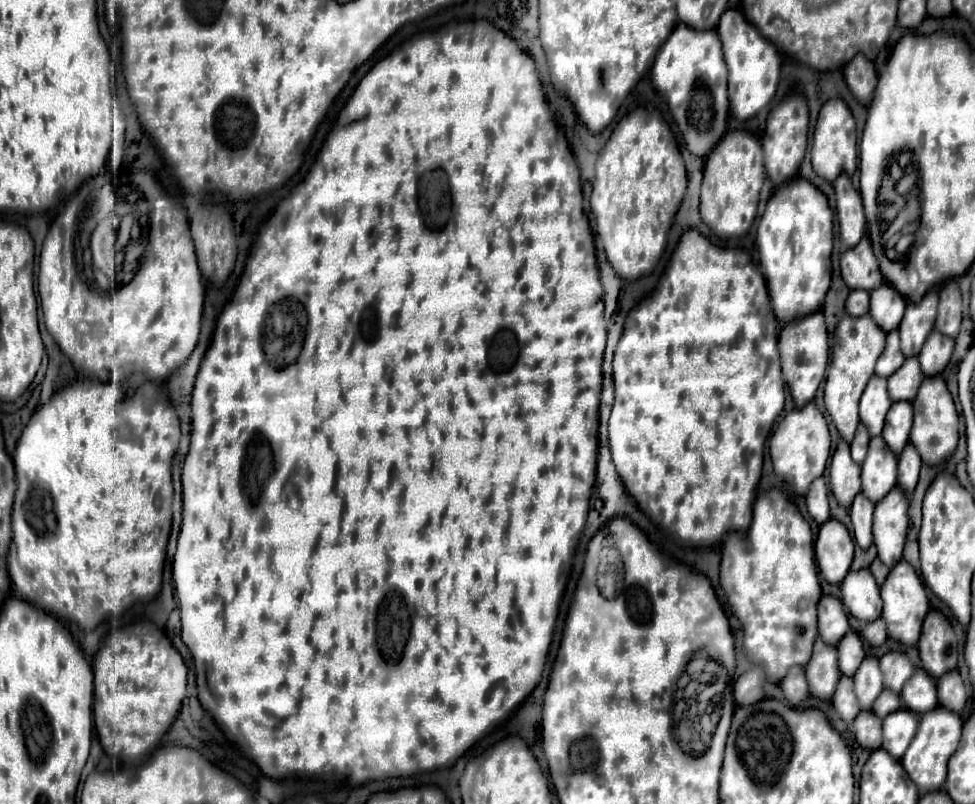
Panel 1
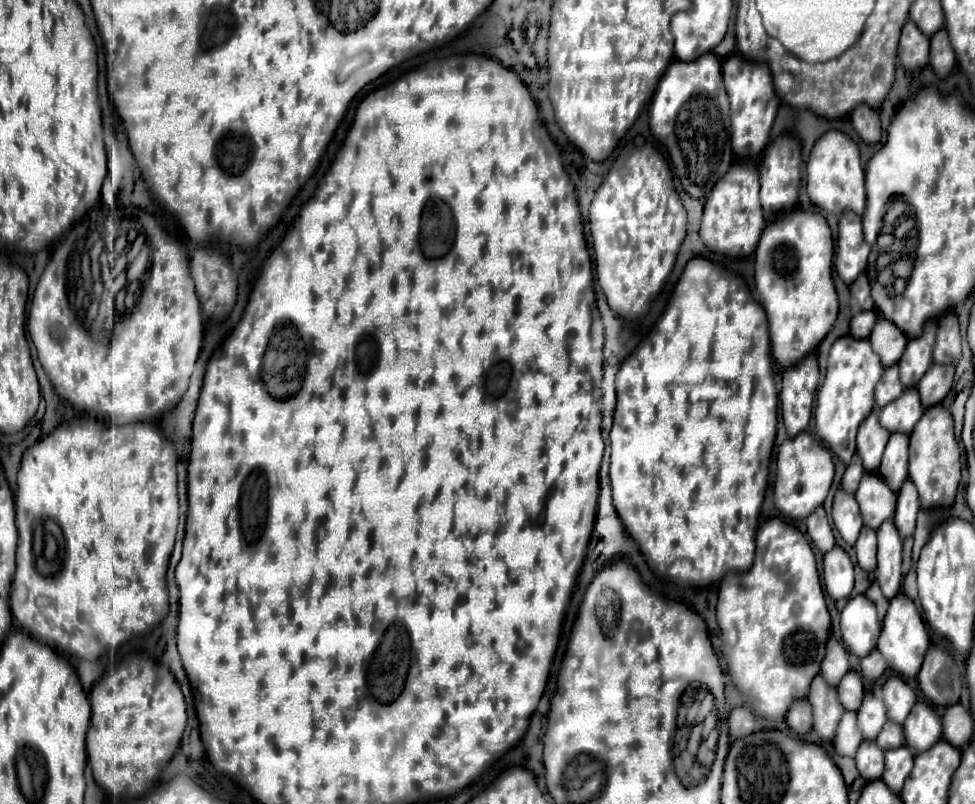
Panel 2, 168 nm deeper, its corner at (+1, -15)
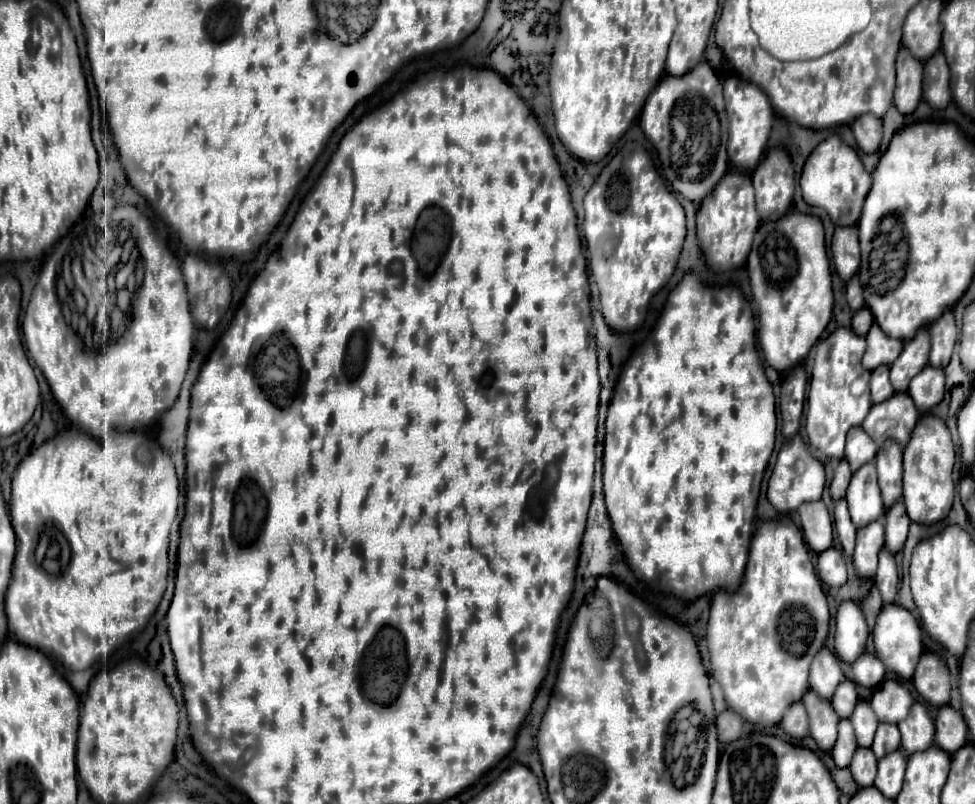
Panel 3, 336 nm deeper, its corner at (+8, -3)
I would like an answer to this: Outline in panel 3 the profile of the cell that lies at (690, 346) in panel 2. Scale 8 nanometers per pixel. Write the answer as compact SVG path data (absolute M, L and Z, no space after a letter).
M685 272L681 282L669 294L656 328L625 362L619 382L613 390L613 398L611 398L607 422L605 422L607 432L605 432L605 452L603 452L603 492L605 492L607 512L613 524L613 532L619 538L623 552L627 556L627 562L639 580L647 582L649 586L657 586L663 592L681 596L685 600L695 600L717 588L725 588L733 592L739 586L747 564L749 540L753 534L753 516L755 516L763 472L767 468L767 462L775 446L775 428L777 428L775 396L755 348L753 310L743 306L745 306L745 300L737 286L713 288L701 282L697 274Z

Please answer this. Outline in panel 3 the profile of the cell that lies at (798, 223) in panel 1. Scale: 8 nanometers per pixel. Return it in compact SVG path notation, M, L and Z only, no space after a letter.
M789 212L775 224L761 224L755 232L747 270L757 306L759 348L767 364L787 372L805 360L831 320L833 290L821 220L811 214Z

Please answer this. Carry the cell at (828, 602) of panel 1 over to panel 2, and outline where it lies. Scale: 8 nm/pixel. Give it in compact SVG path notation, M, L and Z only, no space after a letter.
M830 638L826 644L826 656L822 660L822 670L820 670L822 678L826 680L828 686L836 688L848 670L850 670L850 666L848 666L846 648L842 646L840 640Z

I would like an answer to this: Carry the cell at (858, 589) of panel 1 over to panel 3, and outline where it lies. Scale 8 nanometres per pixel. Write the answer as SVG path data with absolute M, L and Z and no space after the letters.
M843 600L835 614L835 654L845 662L855 662L865 652L869 626L857 602Z

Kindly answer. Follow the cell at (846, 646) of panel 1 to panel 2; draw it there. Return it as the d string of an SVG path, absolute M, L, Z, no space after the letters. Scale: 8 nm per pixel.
M850 670L842 678L842 684L838 686L838 698L844 706L844 710L858 712L858 708L862 704L862 698L864 698L864 686L862 686L862 678L858 676L858 672Z

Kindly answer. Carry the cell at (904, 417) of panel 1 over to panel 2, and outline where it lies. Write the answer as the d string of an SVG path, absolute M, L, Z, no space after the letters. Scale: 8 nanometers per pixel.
M894 432L886 444L882 464L878 468L878 474L884 478L892 492L898 492L900 486L906 482L908 478L906 464L908 464L908 436Z

